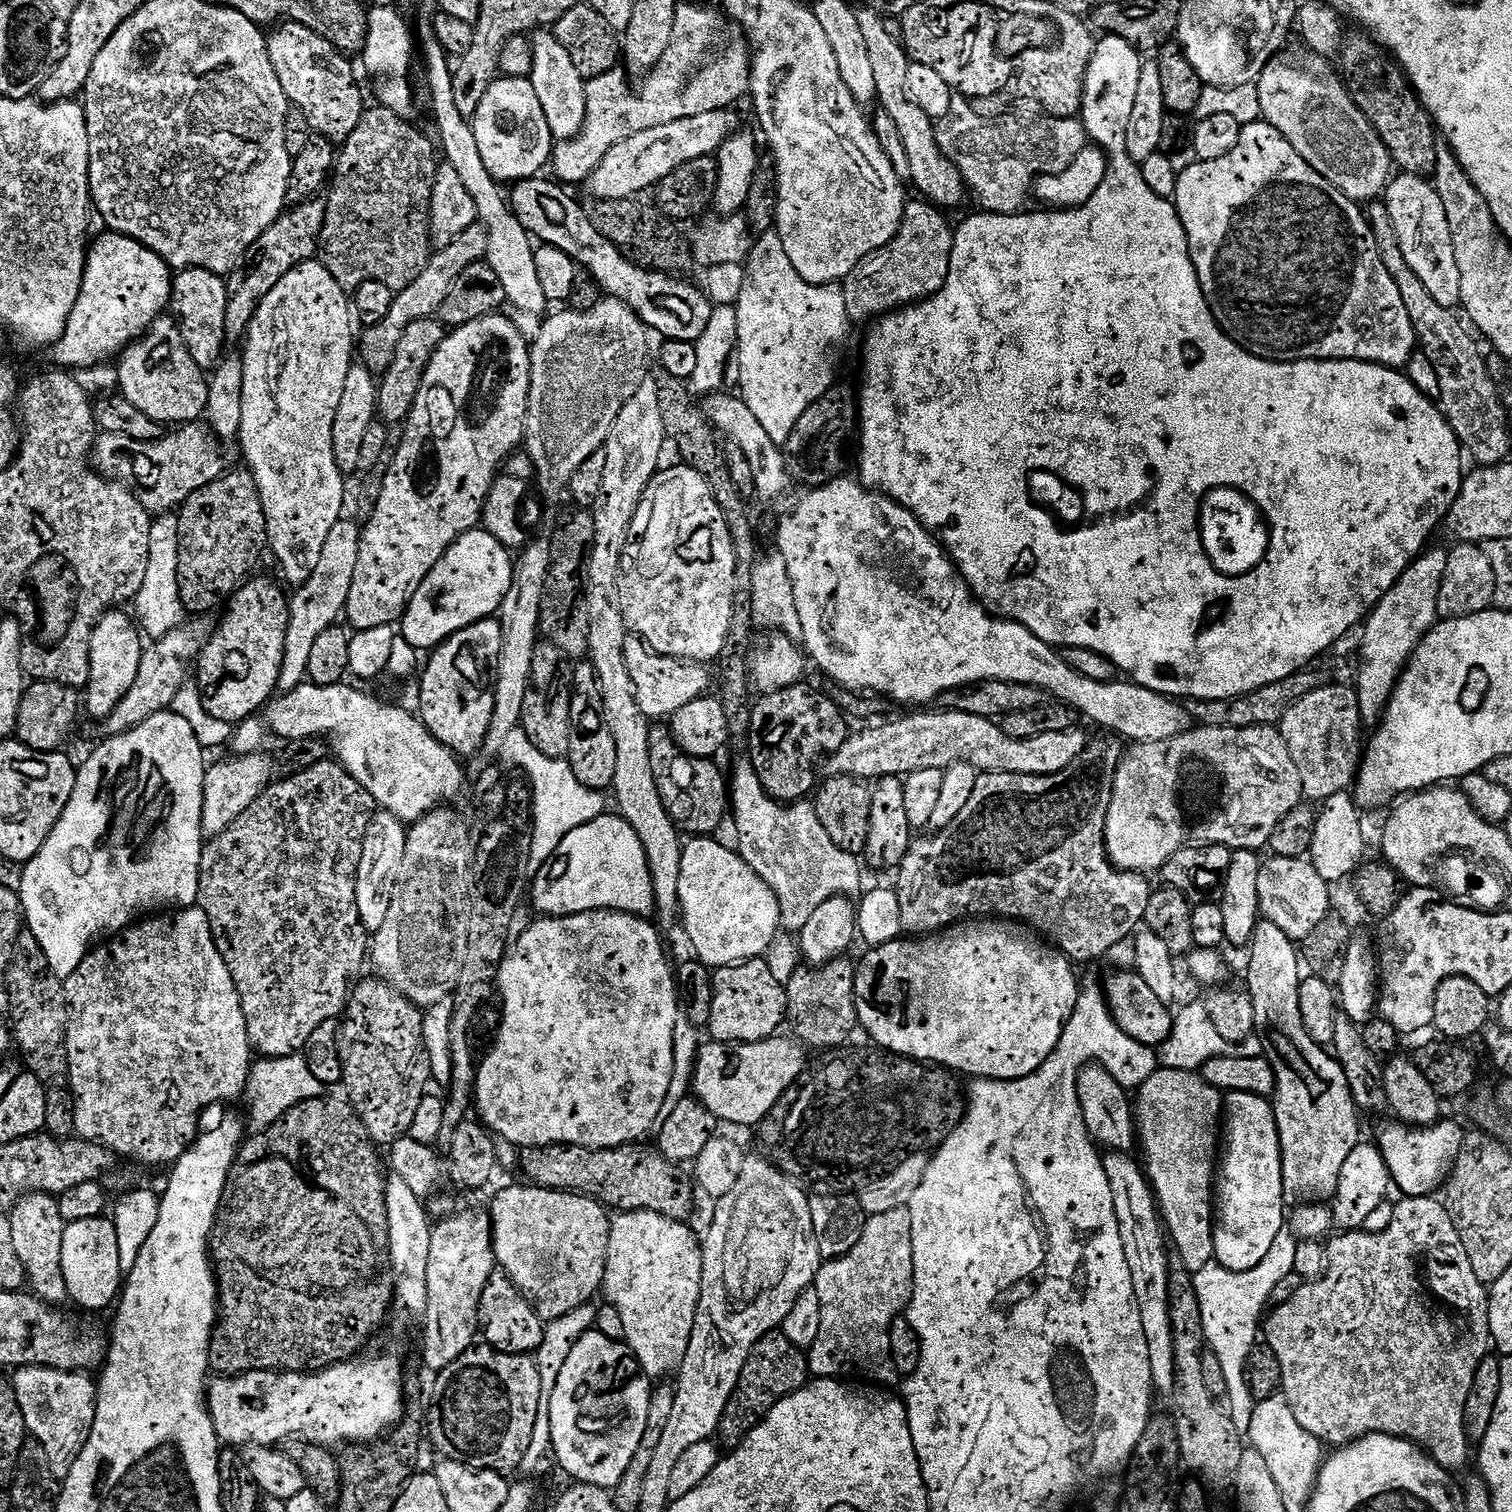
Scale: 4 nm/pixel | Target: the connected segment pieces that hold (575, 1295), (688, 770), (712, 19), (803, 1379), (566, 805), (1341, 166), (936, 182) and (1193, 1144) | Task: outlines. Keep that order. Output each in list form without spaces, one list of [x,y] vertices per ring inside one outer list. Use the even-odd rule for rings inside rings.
[[[524,1186],[528,1188],[504,1188],[492,1200],[490,1217],[492,1221],[492,1249],[496,1255],[497,1265],[502,1269],[505,1276],[509,1276],[514,1286],[532,1303],[532,1308],[538,1314],[541,1322],[549,1322],[562,1318],[564,1314],[570,1314],[576,1307],[587,1305],[592,1300],[595,1292],[601,1291],[604,1283],[605,1258],[608,1256],[608,1229],[610,1227],[610,1216],[599,1200],[591,1200],[588,1196],[577,1196],[575,1192],[556,1192],[553,1188],[537,1188],[535,1186]]]
[[[652,726],[648,730],[650,766],[662,806],[676,823],[676,831],[688,838],[708,838],[723,820],[730,808],[730,788],[726,776],[720,773],[715,759],[700,760],[680,751],[671,731],[664,726]]]
[[[677,3],[670,42],[660,61],[643,77],[644,85],[636,93],[632,93],[631,86],[624,81],[625,73],[618,70],[593,76],[585,83],[584,125],[572,140],[559,141],[550,157],[551,175],[561,185],[581,185],[587,181],[598,162],[615,144],[642,130],[666,126],[666,122],[678,122],[678,118],[694,118],[694,114],[722,112],[749,95],[752,79],[750,45],[732,20],[723,11],[713,8]]]
[[[782,1334],[764,1336],[750,1350],[746,1366],[742,1366],[742,1374],[738,1378],[737,1392],[732,1395],[730,1402],[726,1402],[726,1410],[722,1410],[719,1447],[724,1450],[737,1448],[748,1431],[759,1424],[779,1400],[794,1394],[809,1380],[808,1357],[801,1349],[794,1347]]]
[[[517,726],[506,734],[502,756],[514,767],[524,768],[528,775],[526,780],[532,793],[532,845],[528,850],[527,862],[529,869],[541,868],[550,854],[554,854],[558,842],[562,842],[562,838],[570,834],[570,830],[578,830],[578,826],[586,826],[586,822],[605,815],[605,793],[595,792],[592,788],[579,784],[567,759],[559,760],[542,754],[542,750],[535,748],[530,738],[526,738],[523,728]]]
[[[1299,50],[1289,56],[1277,54],[1272,61],[1262,70],[1260,79],[1256,81],[1258,101],[1261,103],[1261,117],[1269,124],[1277,128],[1298,150],[1298,154],[1312,169],[1326,182],[1330,182],[1337,190],[1359,204],[1375,201],[1386,189],[1389,183],[1394,165],[1386,150],[1381,136],[1373,128],[1361,112],[1361,108],[1352,100],[1348,92],[1348,86],[1344,83],[1341,73],[1335,67],[1332,68],[1327,59],[1316,56],[1313,52]]]
[[[861,7],[856,13],[858,26],[862,29],[862,38],[866,42],[866,51],[870,54],[870,67],[874,70],[874,86],[876,87],[876,100],[884,107],[889,116],[890,124],[896,128],[900,135],[902,146],[905,147],[906,157],[909,158],[910,180],[916,183],[916,188],[925,201],[931,202],[941,209],[949,210],[955,204],[964,200],[966,185],[964,178],[959,175],[951,161],[940,152],[935,140],[934,120],[927,116],[914,102],[908,100],[904,93],[904,79],[910,63],[910,57],[901,41],[896,40],[888,33],[885,17],[877,12]]]
[[[1157,1067],[1144,1080],[1140,1093],[1134,1096],[1134,1127],[1138,1144],[1144,1147],[1142,1164],[1148,1183],[1156,1196],[1160,1219],[1167,1239],[1174,1249],[1179,1267],[1193,1274],[1203,1273],[1213,1263],[1216,1247],[1214,1238],[1214,1177],[1218,1172],[1218,1141],[1222,1136],[1222,1093],[1210,1086],[1195,1071]]]

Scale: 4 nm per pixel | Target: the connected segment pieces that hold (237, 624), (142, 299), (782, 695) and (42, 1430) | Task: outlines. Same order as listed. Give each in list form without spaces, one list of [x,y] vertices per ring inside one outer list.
[[[249,579],[232,593],[223,609],[224,617],[221,618],[220,624],[218,620],[212,635],[204,643],[204,649],[200,651],[198,663],[194,668],[194,676],[196,672],[194,684],[200,690],[202,706],[206,706],[206,714],[233,726],[242,720],[255,717],[259,713],[256,711],[260,707],[263,709],[273,699],[272,691],[274,693],[277,691],[284,657],[289,597],[286,592],[284,596],[283,590],[274,581],[256,579]]]
[[[108,230],[105,233],[105,236],[98,237],[96,241],[93,239],[87,249],[78,302],[74,302],[63,335],[54,344],[56,360],[60,363],[57,365],[68,370],[88,368],[119,357],[133,340],[141,337],[151,327],[153,320],[169,307],[172,299],[174,272],[161,256],[134,238],[123,236],[121,232]]]
[[[806,682],[779,688],[776,692],[761,695],[759,699],[757,704],[755,701],[751,705],[752,717],[746,733],[747,759],[751,760],[758,782],[762,782],[771,800],[803,801],[807,797],[804,795],[817,787],[816,767],[819,764],[821,767],[822,761],[848,740],[849,721],[831,695],[811,689]]]
[[[18,1368],[10,1381],[25,1419],[27,1435],[36,1440],[42,1450],[46,1450],[54,1478],[62,1482],[70,1474],[72,1463],[76,1461],[80,1447],[92,1428],[93,1412],[96,1410],[93,1377],[57,1368]]]

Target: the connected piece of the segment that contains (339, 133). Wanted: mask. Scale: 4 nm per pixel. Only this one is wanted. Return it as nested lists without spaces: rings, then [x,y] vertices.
[[[284,22],[273,27],[271,32],[266,40],[270,62],[274,66],[274,74],[278,74],[278,82],[282,82],[282,90],[286,94],[289,105],[303,114],[309,129],[315,135],[324,136],[333,142],[347,140],[366,111],[366,103],[364,104],[363,98],[360,97],[360,88],[352,77],[352,68],[344,61],[347,59],[337,52],[336,47],[330,42],[326,42],[318,34],[314,34],[314,30],[301,24]]]

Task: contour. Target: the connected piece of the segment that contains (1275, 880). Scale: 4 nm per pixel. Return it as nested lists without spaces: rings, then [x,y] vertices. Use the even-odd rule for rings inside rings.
[[[1272,856],[1261,863],[1258,874],[1259,915],[1278,926],[1278,930],[1282,930],[1282,934],[1289,936],[1292,941],[1302,942],[1330,910],[1328,888],[1329,881],[1322,879],[1307,859]]]

